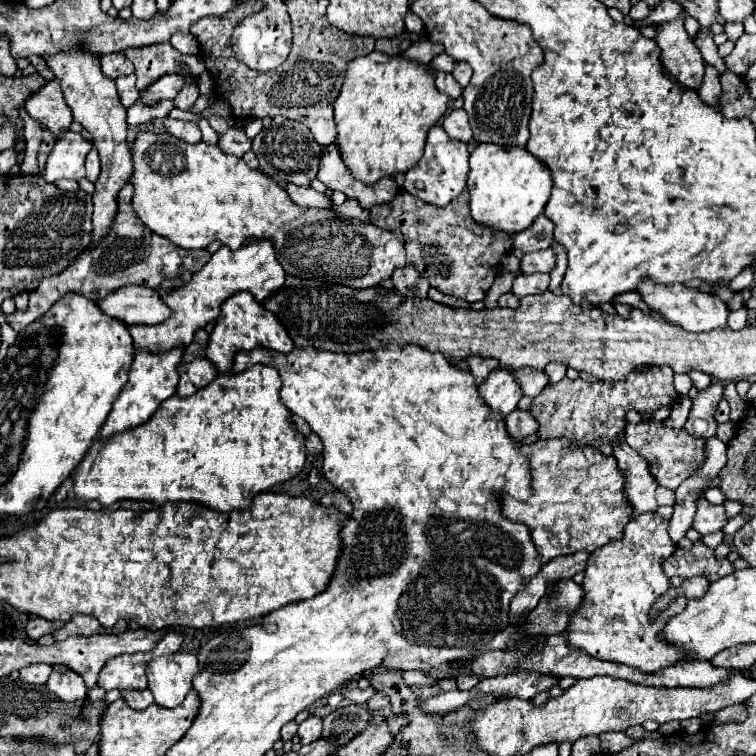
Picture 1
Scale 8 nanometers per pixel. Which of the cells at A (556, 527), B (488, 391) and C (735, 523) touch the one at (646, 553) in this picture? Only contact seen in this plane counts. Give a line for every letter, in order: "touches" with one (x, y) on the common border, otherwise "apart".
A: touches (614, 539)
B: apart
C: apart

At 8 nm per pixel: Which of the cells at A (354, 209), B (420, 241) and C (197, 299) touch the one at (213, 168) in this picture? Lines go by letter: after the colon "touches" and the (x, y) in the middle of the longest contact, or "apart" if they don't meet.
A: touches (349, 217)
B: touches (385, 228)
C: touches (256, 240)

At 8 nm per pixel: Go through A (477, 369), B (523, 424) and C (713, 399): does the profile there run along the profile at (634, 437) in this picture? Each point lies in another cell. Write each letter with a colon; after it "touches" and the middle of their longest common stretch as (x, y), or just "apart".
A: apart
B: apart
C: touches (693, 435)

